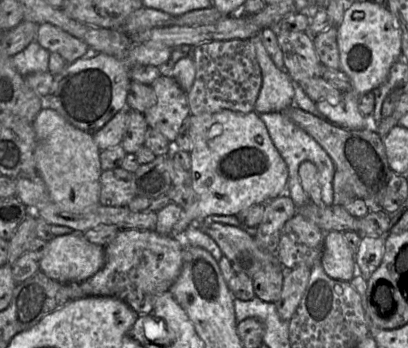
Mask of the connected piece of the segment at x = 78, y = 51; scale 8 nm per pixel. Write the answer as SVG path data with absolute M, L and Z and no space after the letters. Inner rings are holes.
M49 23L38 25L35 41L50 53L61 55L67 64L82 58L89 49L82 40Z

